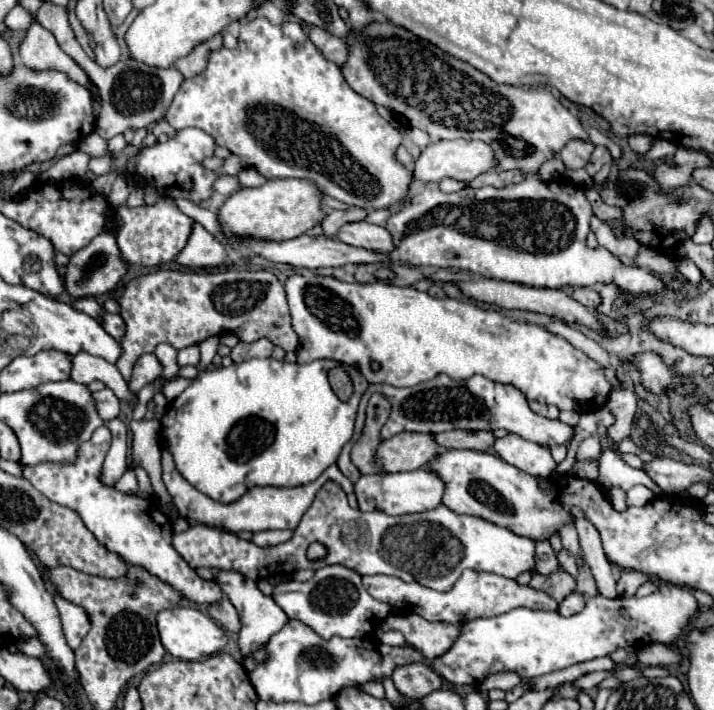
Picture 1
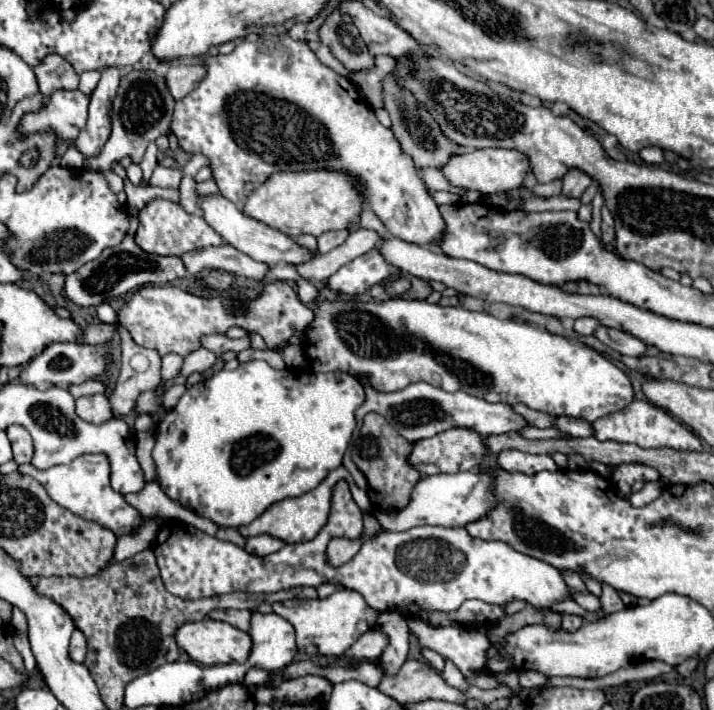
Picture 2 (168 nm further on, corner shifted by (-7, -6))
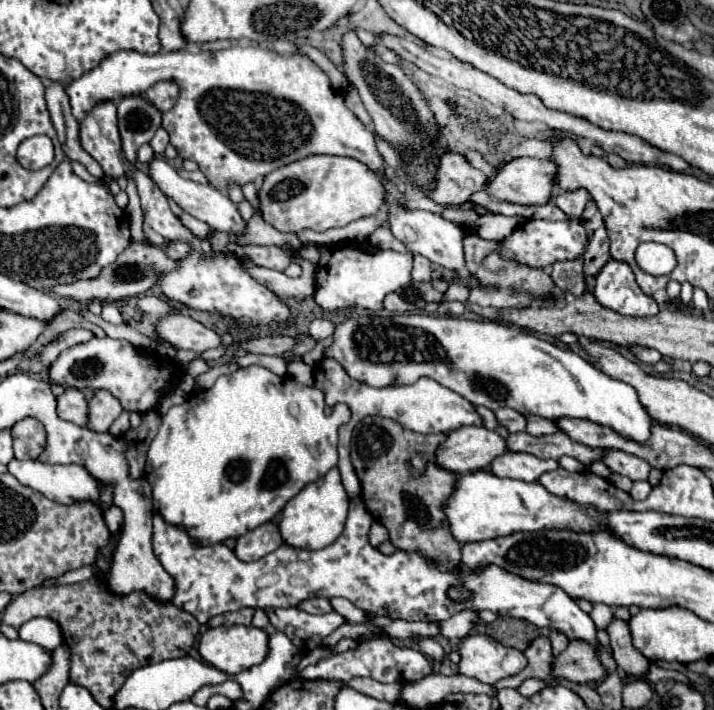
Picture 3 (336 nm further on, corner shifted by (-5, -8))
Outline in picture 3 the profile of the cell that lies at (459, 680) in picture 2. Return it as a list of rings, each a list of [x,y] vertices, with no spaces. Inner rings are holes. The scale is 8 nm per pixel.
[[[413,637],[413,641],[417,643],[417,647],[419,647],[429,659],[433,659],[433,661],[441,661],[441,659],[445,657],[443,647],[441,647],[435,639],[431,639],[431,637]]]

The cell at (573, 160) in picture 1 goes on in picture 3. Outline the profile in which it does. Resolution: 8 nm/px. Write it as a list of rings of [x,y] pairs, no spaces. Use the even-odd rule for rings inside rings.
[[[579,189],[577,193],[561,193],[557,199],[555,199],[555,205],[569,217],[569,219],[579,219],[583,209],[585,209],[585,203],[589,201],[589,193],[585,193],[585,189]]]

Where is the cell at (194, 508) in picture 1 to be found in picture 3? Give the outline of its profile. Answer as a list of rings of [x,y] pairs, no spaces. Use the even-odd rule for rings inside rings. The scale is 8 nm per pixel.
[[[329,469],[327,475],[321,479],[305,485],[281,511],[277,525],[281,531],[281,537],[287,545],[301,547],[301,549],[323,549],[331,545],[341,533],[347,519],[349,509],[349,497],[345,493],[345,487],[339,477],[339,469]]]

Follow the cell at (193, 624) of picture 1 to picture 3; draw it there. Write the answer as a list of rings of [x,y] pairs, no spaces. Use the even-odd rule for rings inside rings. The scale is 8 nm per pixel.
[[[233,625],[233,627],[211,627],[201,635],[199,641],[199,653],[201,657],[211,663],[213,667],[225,671],[227,675],[237,675],[253,665],[259,665],[269,651],[269,633],[265,629],[257,627],[245,627],[245,625]]]

